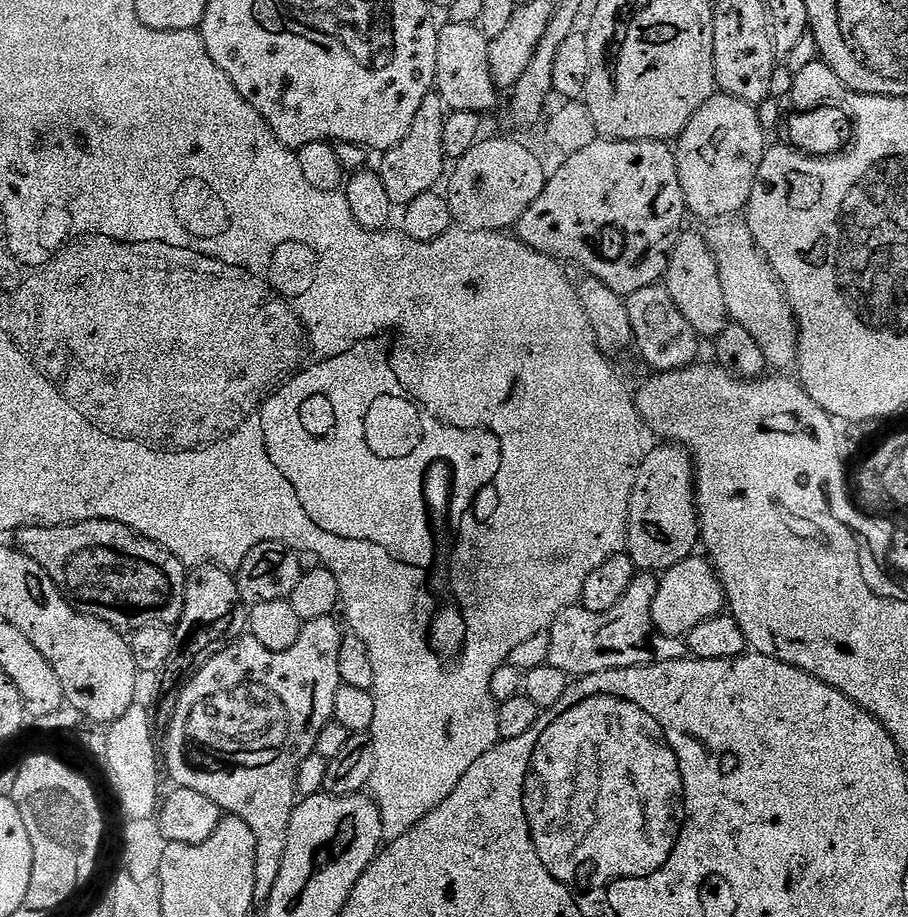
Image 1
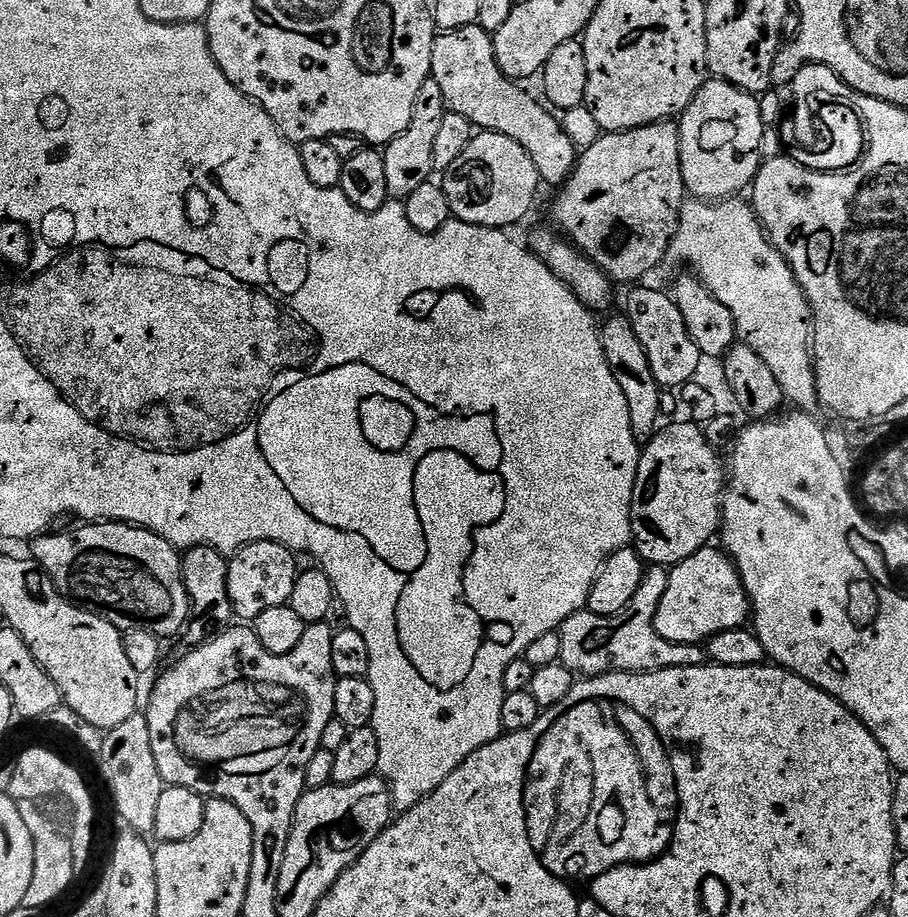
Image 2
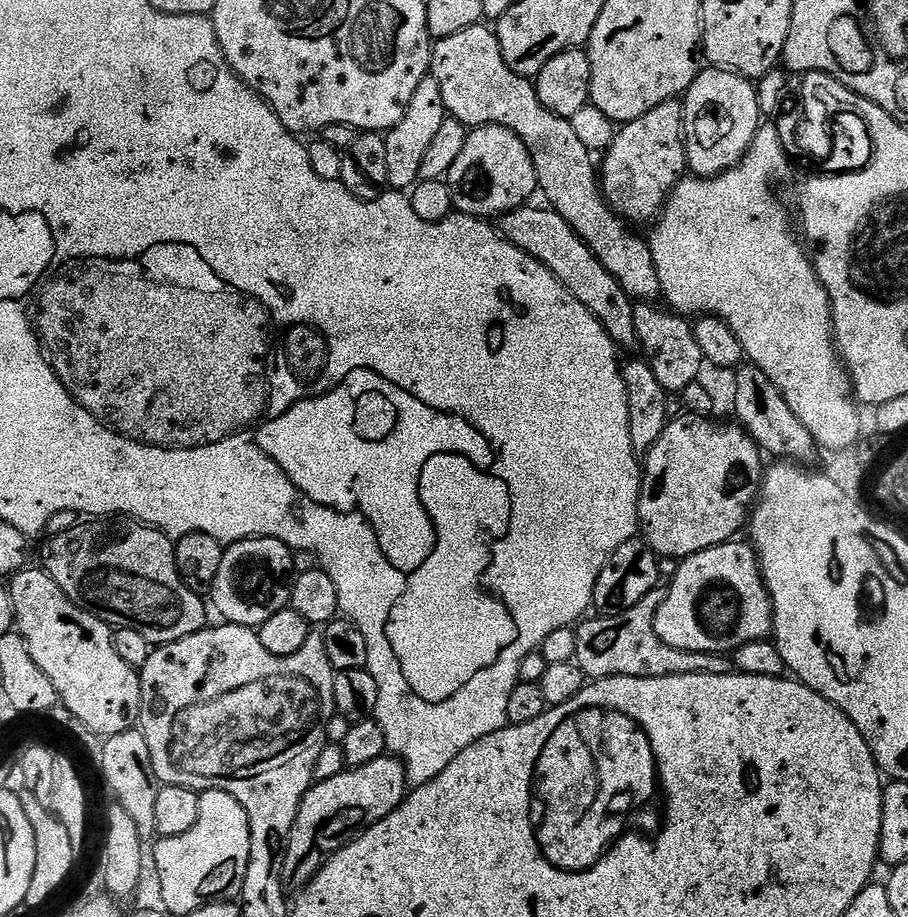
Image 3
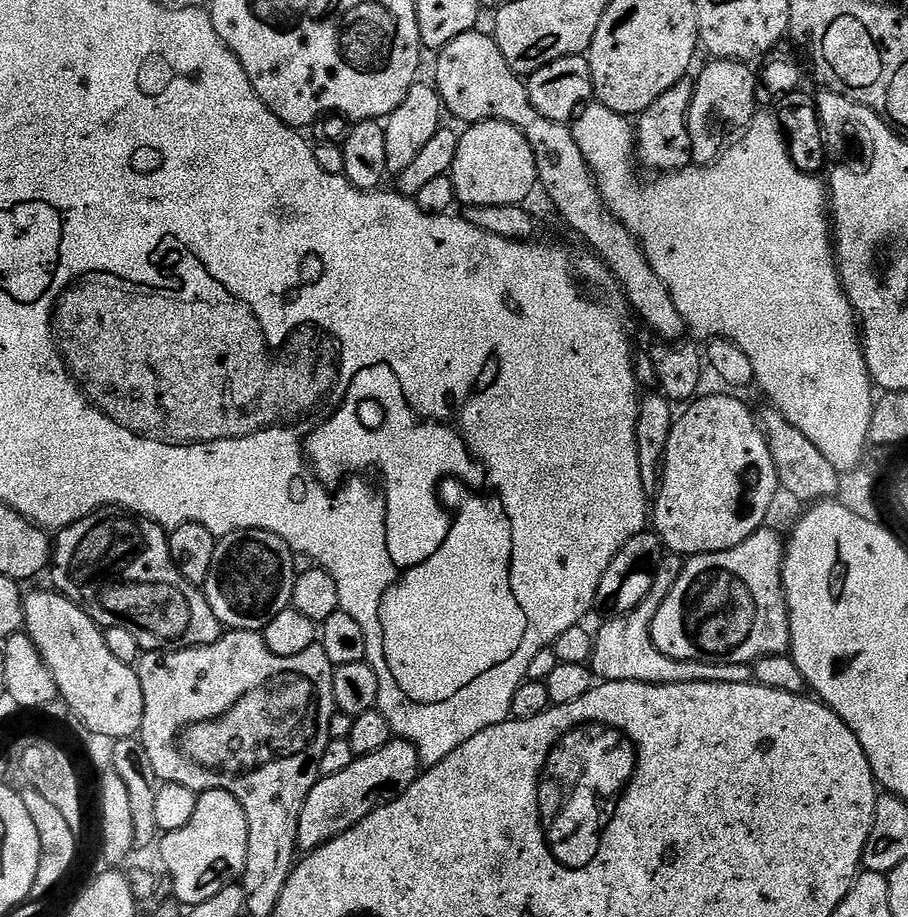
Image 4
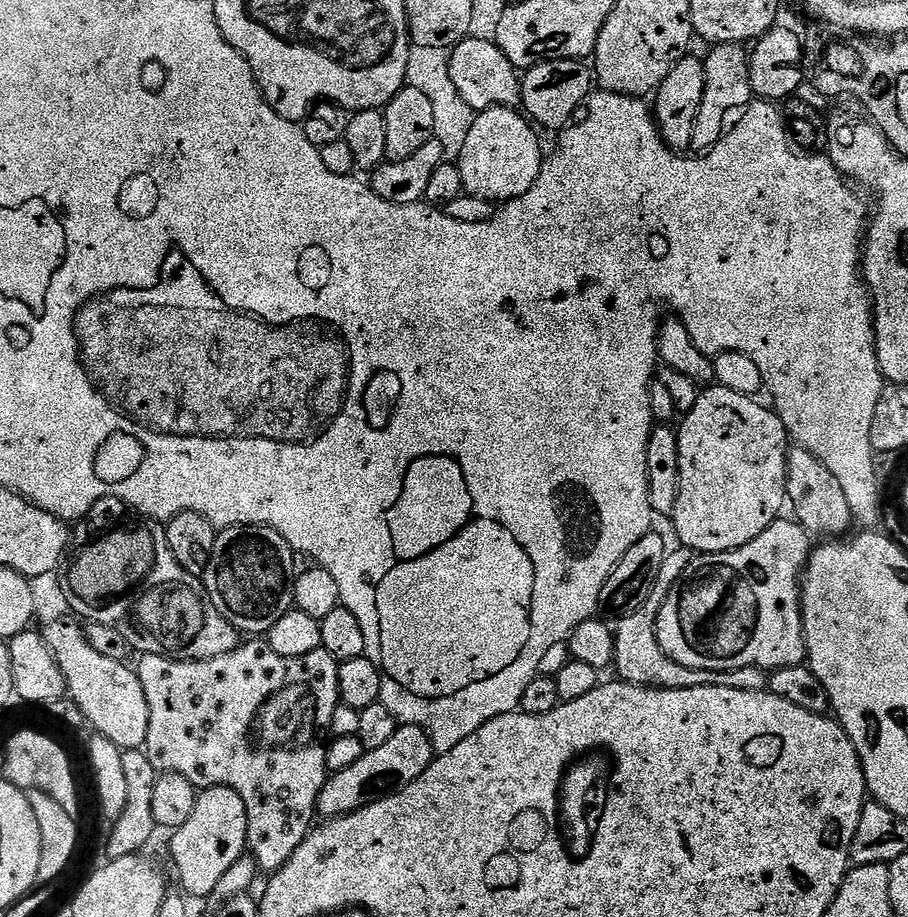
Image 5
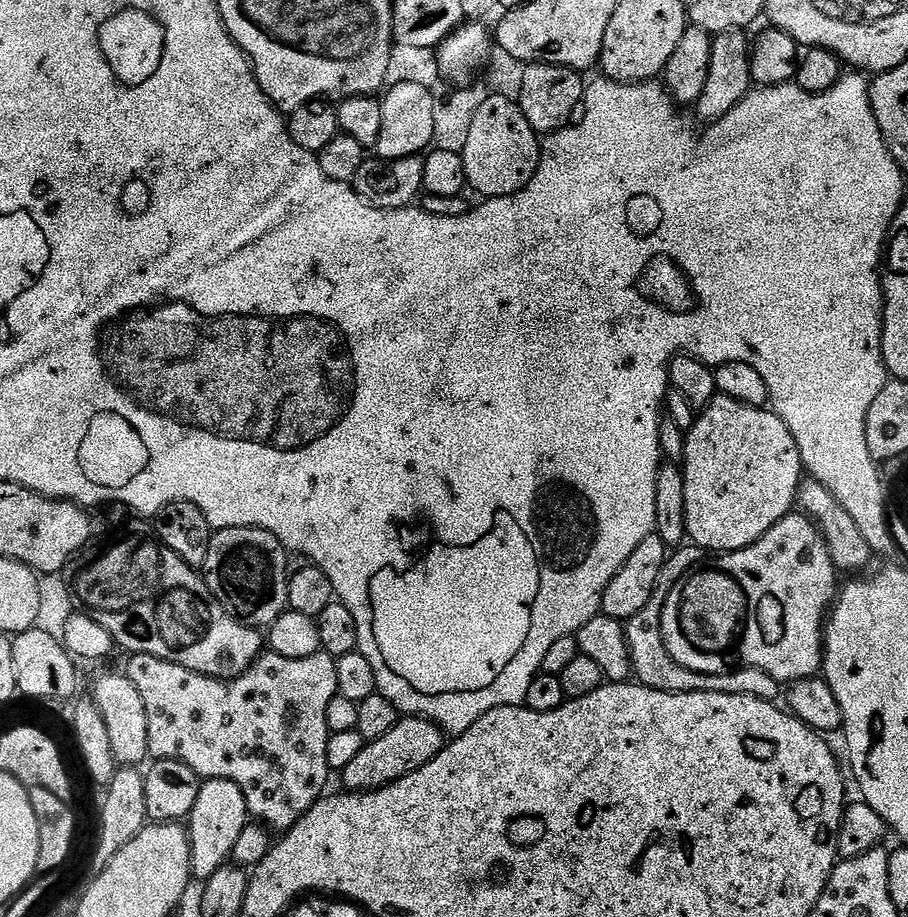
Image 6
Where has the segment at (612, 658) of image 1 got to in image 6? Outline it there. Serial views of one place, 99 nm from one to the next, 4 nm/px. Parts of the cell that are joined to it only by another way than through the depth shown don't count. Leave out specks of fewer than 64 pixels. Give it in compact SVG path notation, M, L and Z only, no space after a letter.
M689 543L687 546L677 547L662 566L662 574L658 574L658 586L654 586L654 594L650 594L650 602L646 602L646 606L642 606L638 614L634 614L626 621L624 637L628 639L628 653L632 659L632 676L645 688L653 688L659 692L717 692L718 694L753 696L759 700L779 701L779 696L780 699L782 696L781 681L762 670L744 666L739 670L729 670L717 676L711 676L694 670L686 670L686 666L674 662L674 658L666 650L664 635L660 629L660 619L664 613L666 598L673 586L697 567L705 556L705 549L700 548L697 544Z

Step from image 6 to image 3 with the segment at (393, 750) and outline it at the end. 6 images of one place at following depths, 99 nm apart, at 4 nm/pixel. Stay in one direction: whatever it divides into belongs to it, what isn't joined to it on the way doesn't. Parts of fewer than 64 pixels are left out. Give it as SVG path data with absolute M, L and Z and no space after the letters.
M391 754L374 758L374 762L366 762L366 766L348 768L342 774L334 774L334 778L313 783L312 789L302 798L294 830L288 839L282 882L289 889L304 888L333 852L342 850L349 840L382 822L382 818L389 816L409 791L404 763Z

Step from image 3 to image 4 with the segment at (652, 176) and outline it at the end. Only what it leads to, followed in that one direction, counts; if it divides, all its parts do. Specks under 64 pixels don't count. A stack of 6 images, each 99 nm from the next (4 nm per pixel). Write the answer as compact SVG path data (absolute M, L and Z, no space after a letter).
M691 79L680 80L670 86L670 90L666 90L666 94L662 94L662 98L654 101L645 112L639 113L634 124L636 154L639 163L653 168L653 173L677 172L678 169L689 167L693 163L688 111L695 89L695 83Z

